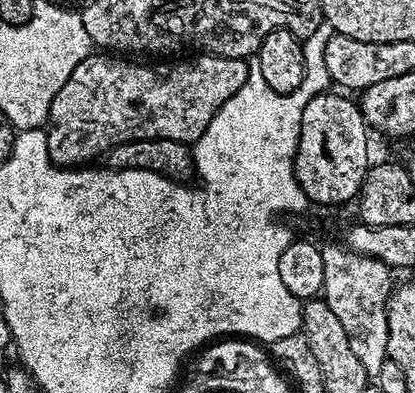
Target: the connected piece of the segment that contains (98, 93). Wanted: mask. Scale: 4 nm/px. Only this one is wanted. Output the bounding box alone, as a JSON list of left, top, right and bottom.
[47,52,250,168]

